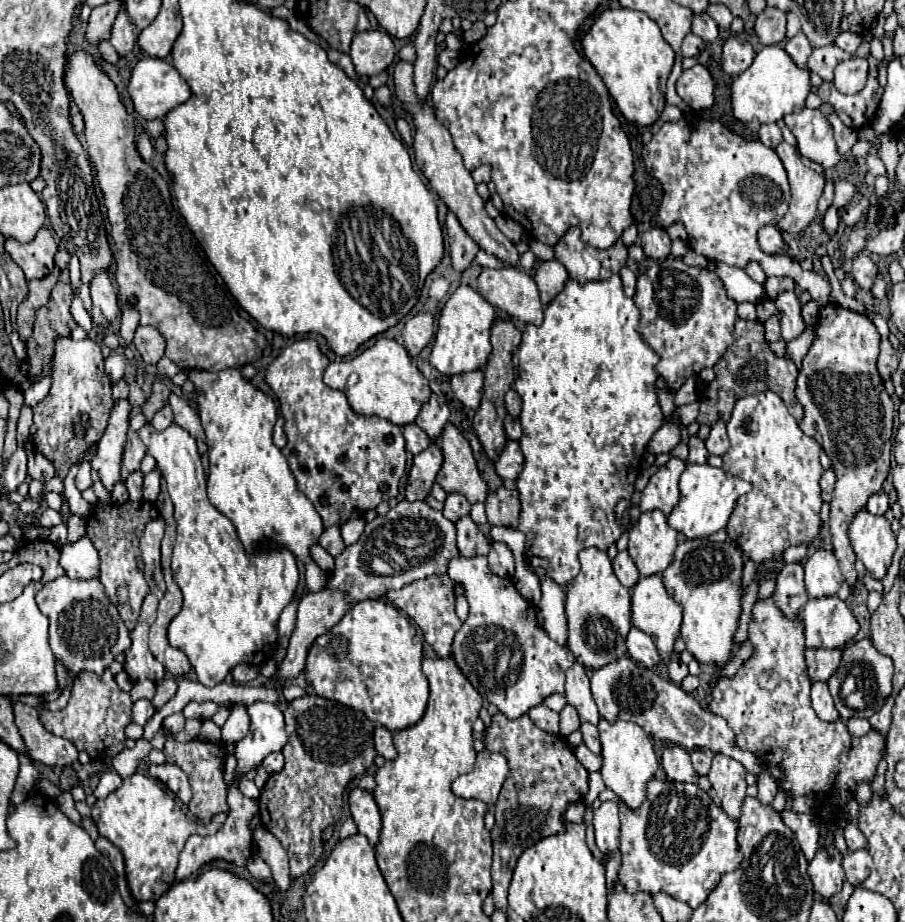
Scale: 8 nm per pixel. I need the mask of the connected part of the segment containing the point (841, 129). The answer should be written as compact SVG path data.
M830 113L830 115L828 115L828 121L830 121L832 129L834 129L834 139L836 139L838 153L840 153L840 155L848 155L850 149L852 149L852 145L854 145L856 139L858 139L858 133L856 133L854 129L846 127L836 113Z

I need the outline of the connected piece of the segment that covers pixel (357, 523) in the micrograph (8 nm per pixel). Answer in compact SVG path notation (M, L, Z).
M350 519L346 521L340 531L342 531L342 539L344 539L344 545L352 545L360 539L360 535L364 533L364 525L366 521L364 519Z

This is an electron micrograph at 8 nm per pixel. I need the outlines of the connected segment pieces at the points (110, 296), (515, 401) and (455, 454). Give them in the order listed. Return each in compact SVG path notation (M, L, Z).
M104 269L94 271L92 283L90 283L90 295L92 295L92 321L98 325L108 325L118 315L118 299L112 287L112 281Z
M510 389L508 393L506 393L506 409L508 409L508 413L516 419L518 415L520 415L520 411L522 411L522 399L520 399L520 395L514 391L514 389Z
M452 423L444 427L442 453L444 465L436 483L440 483L446 493L462 493L470 503L484 503L488 497L488 485L478 473L470 443Z

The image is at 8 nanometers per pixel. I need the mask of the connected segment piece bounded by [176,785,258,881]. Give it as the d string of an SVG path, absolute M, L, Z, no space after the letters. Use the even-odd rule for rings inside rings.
M230 785L228 787L228 819L224 823L224 827L208 837L200 837L200 835L190 835L190 839L186 841L186 847L180 853L180 863L176 869L176 879L188 879L190 875L194 875L200 867L204 867L210 861L216 859L224 859L228 863L234 863L238 867L246 867L248 857L252 857L252 829L250 829L250 821L254 815L258 815L258 803L252 799L246 799L238 787Z

